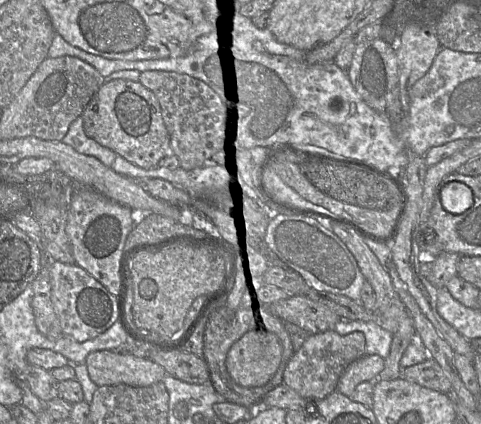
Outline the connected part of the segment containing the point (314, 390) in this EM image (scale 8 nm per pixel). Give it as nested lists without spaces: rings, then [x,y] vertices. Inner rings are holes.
[[[335,330],[311,334],[288,361],[283,383],[300,396],[313,403],[322,400],[336,390],[343,371],[365,354],[365,336],[362,332],[340,335]]]

